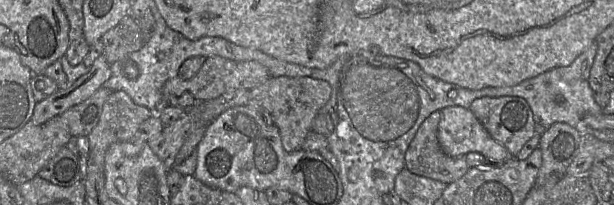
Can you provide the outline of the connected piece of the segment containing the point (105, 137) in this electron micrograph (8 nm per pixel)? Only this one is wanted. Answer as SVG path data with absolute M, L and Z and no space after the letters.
M113 91L103 105L103 110L97 125L86 136L89 143L87 168L98 166L104 171L105 154L108 148L117 142L128 142L138 131L140 125L154 112L144 106L137 105L123 91Z

